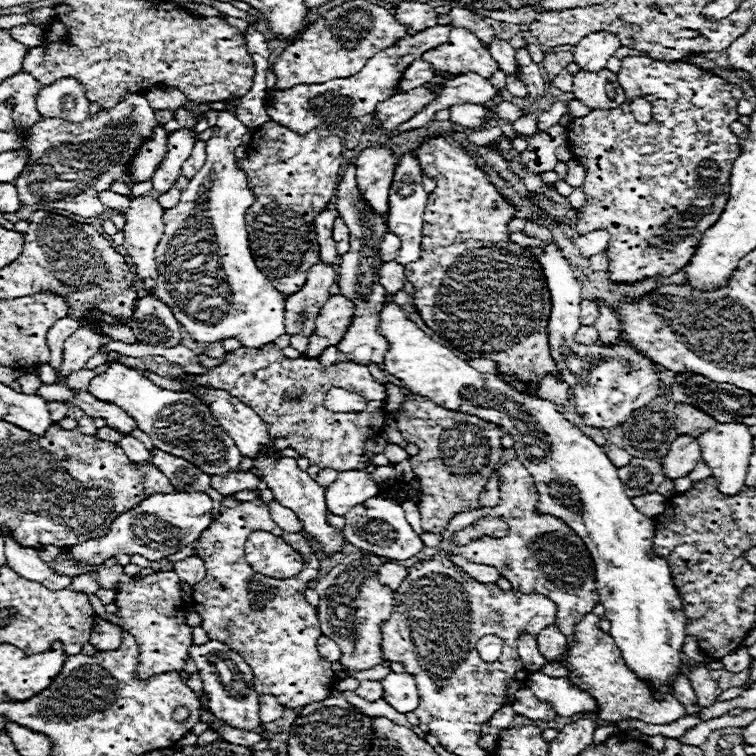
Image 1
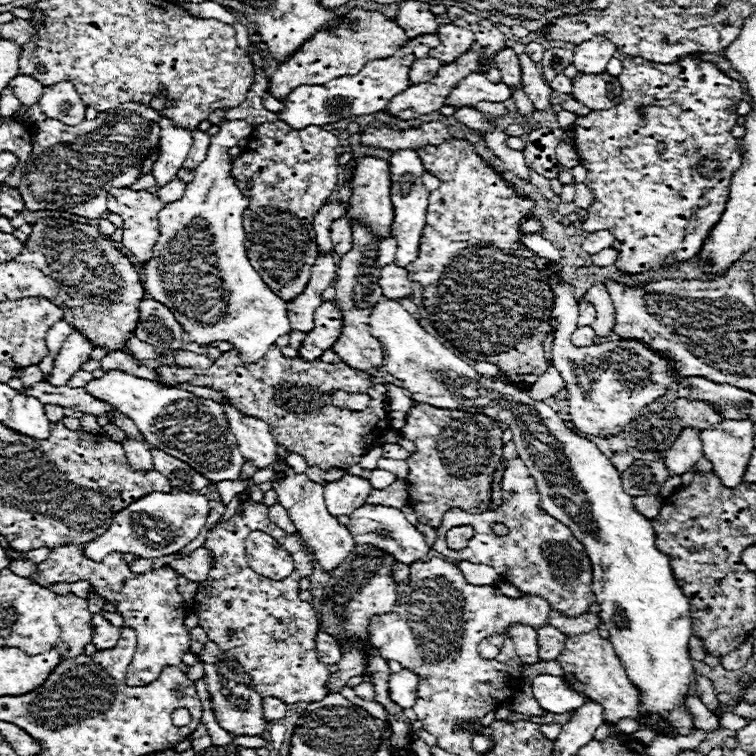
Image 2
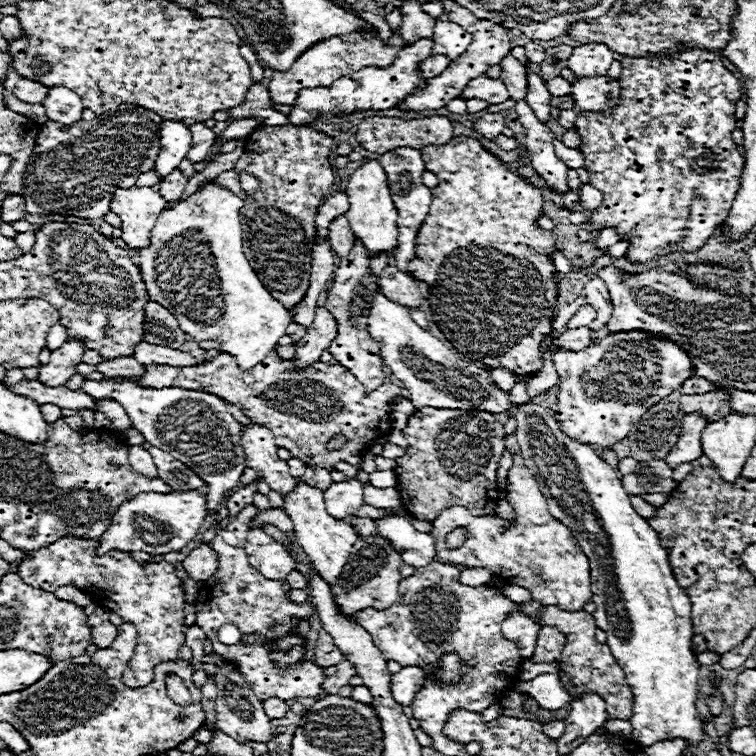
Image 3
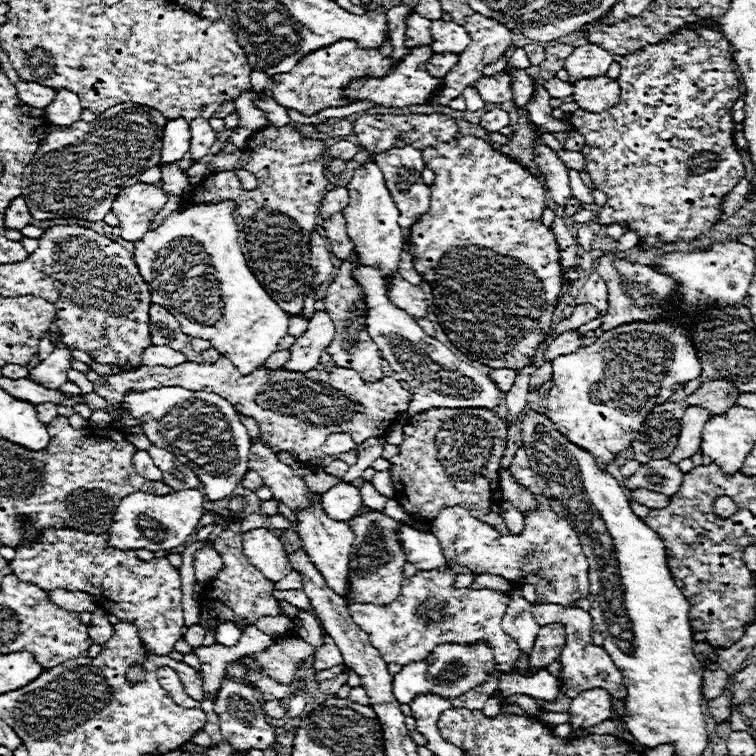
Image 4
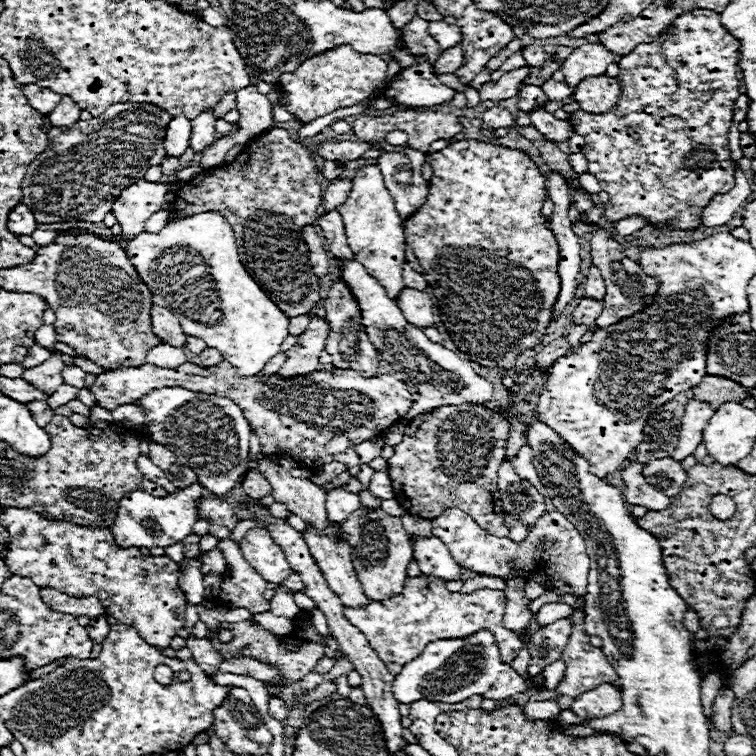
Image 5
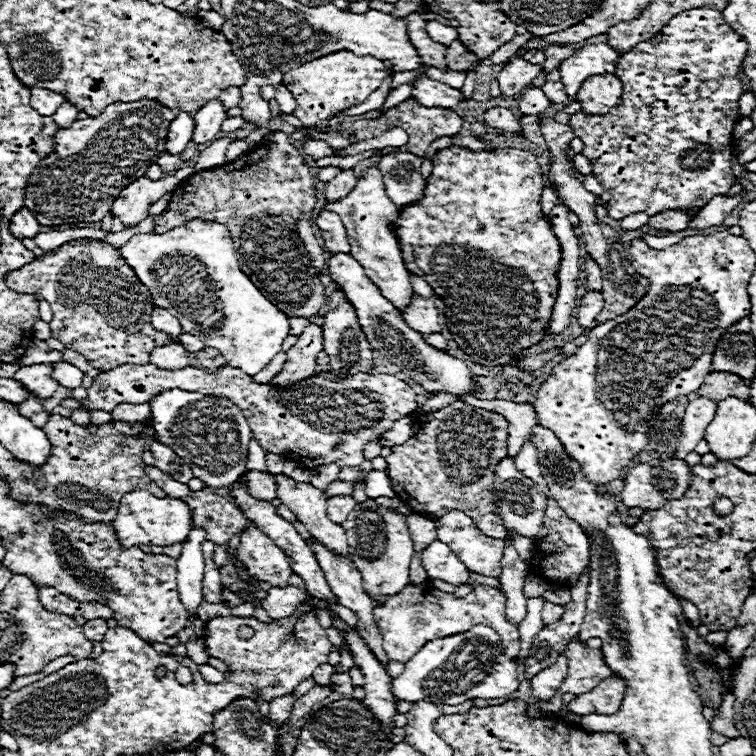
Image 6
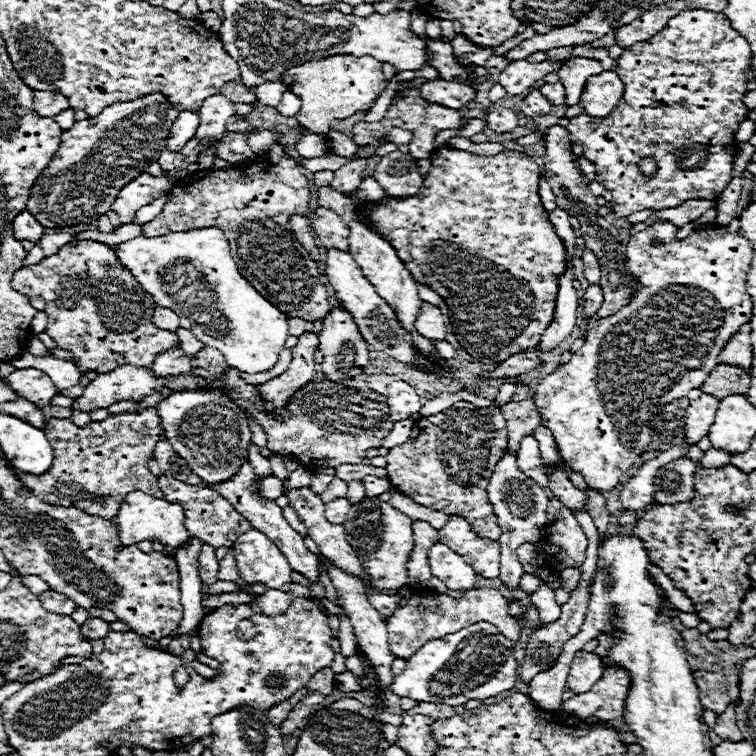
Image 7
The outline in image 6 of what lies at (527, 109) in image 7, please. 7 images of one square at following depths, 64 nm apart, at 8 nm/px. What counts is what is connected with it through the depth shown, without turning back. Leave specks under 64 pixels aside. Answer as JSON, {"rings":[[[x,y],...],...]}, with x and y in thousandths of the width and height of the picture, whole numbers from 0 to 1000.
{"rings":[[[701,114],[701,116],[693,116],[690,122],[690,130],[688,130],[688,148],[696,151],[696,153],[714,153],[720,151],[720,146],[728,140],[728,132],[720,127],[720,122],[709,114]]]}

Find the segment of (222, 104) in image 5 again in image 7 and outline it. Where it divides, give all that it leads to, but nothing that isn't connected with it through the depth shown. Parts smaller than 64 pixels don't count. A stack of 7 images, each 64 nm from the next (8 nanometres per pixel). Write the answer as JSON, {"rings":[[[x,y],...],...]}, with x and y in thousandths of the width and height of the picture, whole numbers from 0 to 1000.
{"rings":[[[320,106],[303,108],[294,115],[292,124],[299,127],[304,135],[315,138],[315,135],[323,135],[323,138],[331,138],[339,132],[339,122],[336,119],[328,119],[323,114]]]}

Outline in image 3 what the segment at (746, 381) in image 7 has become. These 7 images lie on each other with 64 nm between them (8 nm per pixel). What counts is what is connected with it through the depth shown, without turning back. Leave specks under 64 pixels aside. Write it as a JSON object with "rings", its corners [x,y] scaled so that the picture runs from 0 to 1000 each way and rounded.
{"rings":[[[939,519],[931,524],[899,524],[897,540],[905,550],[915,548],[915,545],[929,548],[937,561],[952,556],[955,550],[963,550],[963,545],[966,545],[963,521],[958,521],[958,519]]]}

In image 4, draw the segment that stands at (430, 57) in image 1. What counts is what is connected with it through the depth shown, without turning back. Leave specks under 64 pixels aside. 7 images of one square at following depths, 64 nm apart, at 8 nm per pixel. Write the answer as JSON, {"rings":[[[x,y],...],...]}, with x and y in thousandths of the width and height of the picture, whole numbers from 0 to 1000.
{"rings":[[[571,26],[571,53],[571,69],[577,71],[608,71],[622,58],[622,48],[608,32],[587,26]]]}

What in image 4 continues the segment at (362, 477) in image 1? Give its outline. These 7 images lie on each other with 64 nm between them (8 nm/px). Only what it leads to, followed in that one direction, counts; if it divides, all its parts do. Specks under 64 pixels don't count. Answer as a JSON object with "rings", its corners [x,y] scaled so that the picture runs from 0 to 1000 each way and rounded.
{"rings":[[[447,638],[434,651],[426,653],[426,667],[434,683],[439,683],[439,688],[458,690],[471,680],[474,672],[479,672],[476,646],[460,638]]]}

